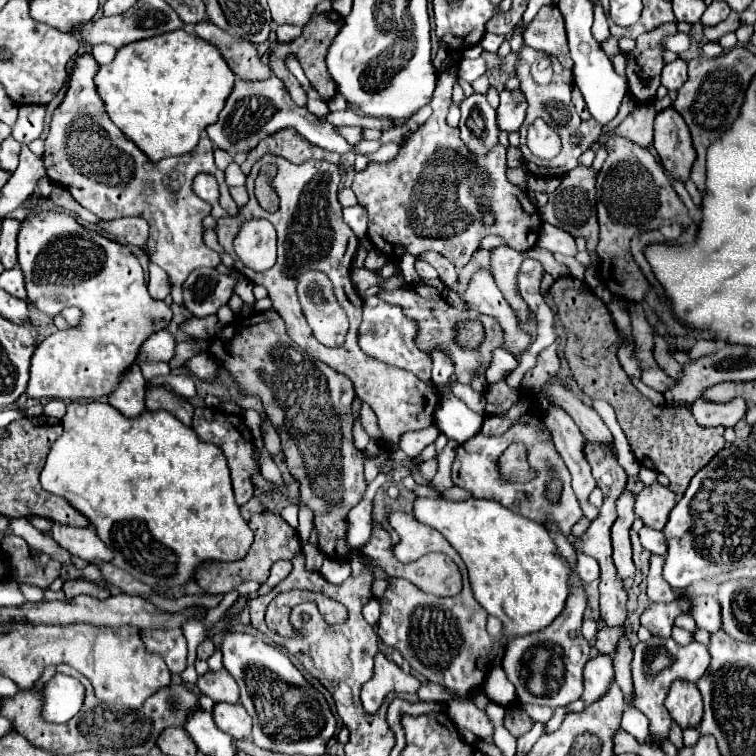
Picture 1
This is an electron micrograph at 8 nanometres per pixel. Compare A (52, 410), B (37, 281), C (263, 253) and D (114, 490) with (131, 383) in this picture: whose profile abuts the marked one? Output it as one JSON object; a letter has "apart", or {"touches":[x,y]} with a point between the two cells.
{"A":"apart","B":{"touches":[121,376]},"C":"apart","D":{"touches":[123,414]}}

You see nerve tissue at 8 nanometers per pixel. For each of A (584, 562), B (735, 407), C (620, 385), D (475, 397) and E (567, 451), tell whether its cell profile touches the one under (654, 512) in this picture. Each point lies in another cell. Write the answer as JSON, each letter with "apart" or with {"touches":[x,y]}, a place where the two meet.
{"A":"apart","B":"apart","C":{"touches":[674,492]},"D":"apart","E":"apart"}

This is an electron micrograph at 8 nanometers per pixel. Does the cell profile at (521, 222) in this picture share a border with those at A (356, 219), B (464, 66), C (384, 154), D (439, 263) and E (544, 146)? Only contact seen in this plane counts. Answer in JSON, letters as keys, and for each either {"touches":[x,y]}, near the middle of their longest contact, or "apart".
{"A":{"touches":[367,216]},"B":{"touches":[456,68]},"C":{"touches":[386,161]},"D":{"touches":[441,255]},"E":"apart"}

